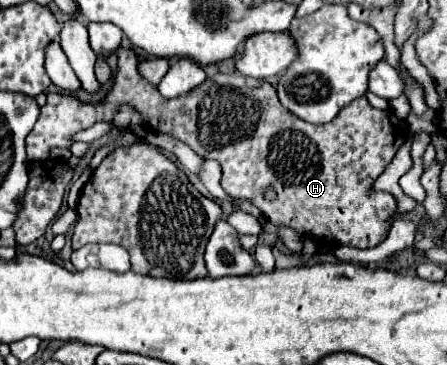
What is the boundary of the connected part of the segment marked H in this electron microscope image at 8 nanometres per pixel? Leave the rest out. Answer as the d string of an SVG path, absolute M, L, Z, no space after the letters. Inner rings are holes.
M119 52L115 82L107 92L101 104L81 102L79 98L65 94L61 90L47 94L47 104L41 108L41 114L27 136L27 158L29 160L49 160L51 148L69 150L73 144L73 136L81 130L87 130L99 120L113 120L123 104L133 106L145 120L147 132L169 134L187 146L191 146L199 156L213 158L221 164L223 176L221 186L233 198L243 198L255 204L263 216L279 226L291 226L299 234L313 232L317 238L331 244L345 244L355 248L371 248L385 240L389 232L389 218L395 214L395 196L391 192L373 192L373 182L381 176L381 172L391 164L399 146L407 140L407 122L397 118L391 110L375 110L365 96L353 100L353 104L345 106L331 122L327 124L311 124L305 122L287 108L281 108L277 100L275 88L267 80L257 80L241 74L217 74L207 78L201 86L193 88L189 94L177 98L163 98L155 86L147 80L141 80L137 72L137 58L133 52ZM267 184L277 188L277 198L273 202L265 200L263 192Z

